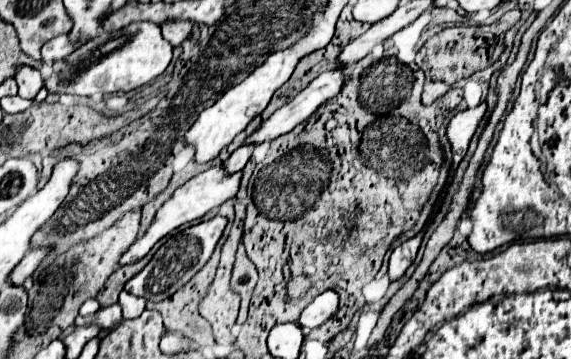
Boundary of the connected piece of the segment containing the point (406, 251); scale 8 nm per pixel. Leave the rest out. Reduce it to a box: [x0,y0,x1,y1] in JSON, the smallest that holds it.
[388,233,422,281]

